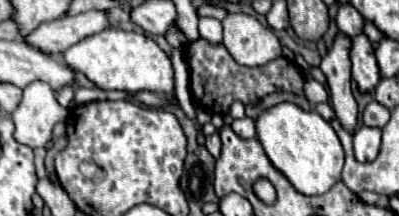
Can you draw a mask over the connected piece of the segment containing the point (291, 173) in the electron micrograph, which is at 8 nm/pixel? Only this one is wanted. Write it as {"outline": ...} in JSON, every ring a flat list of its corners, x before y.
{"outline":[[281,103,263,111,255,125,257,139,261,141,267,157,299,193,321,195,341,179,343,147,335,129,319,113,303,111,293,103]]}

